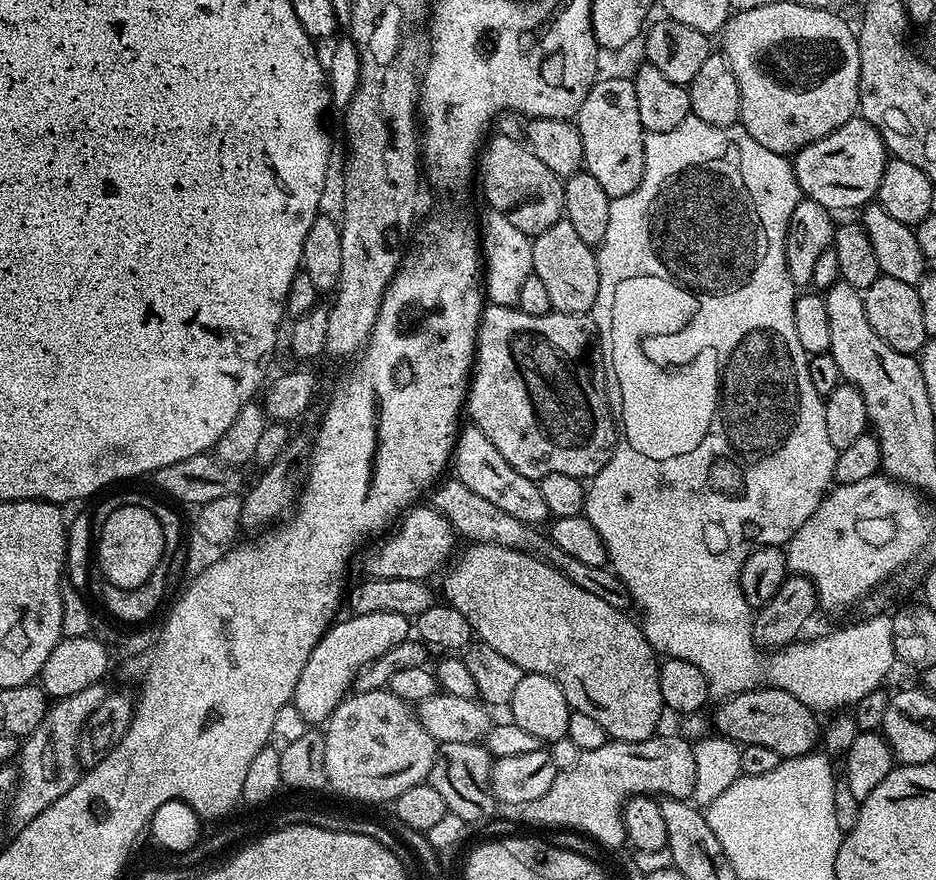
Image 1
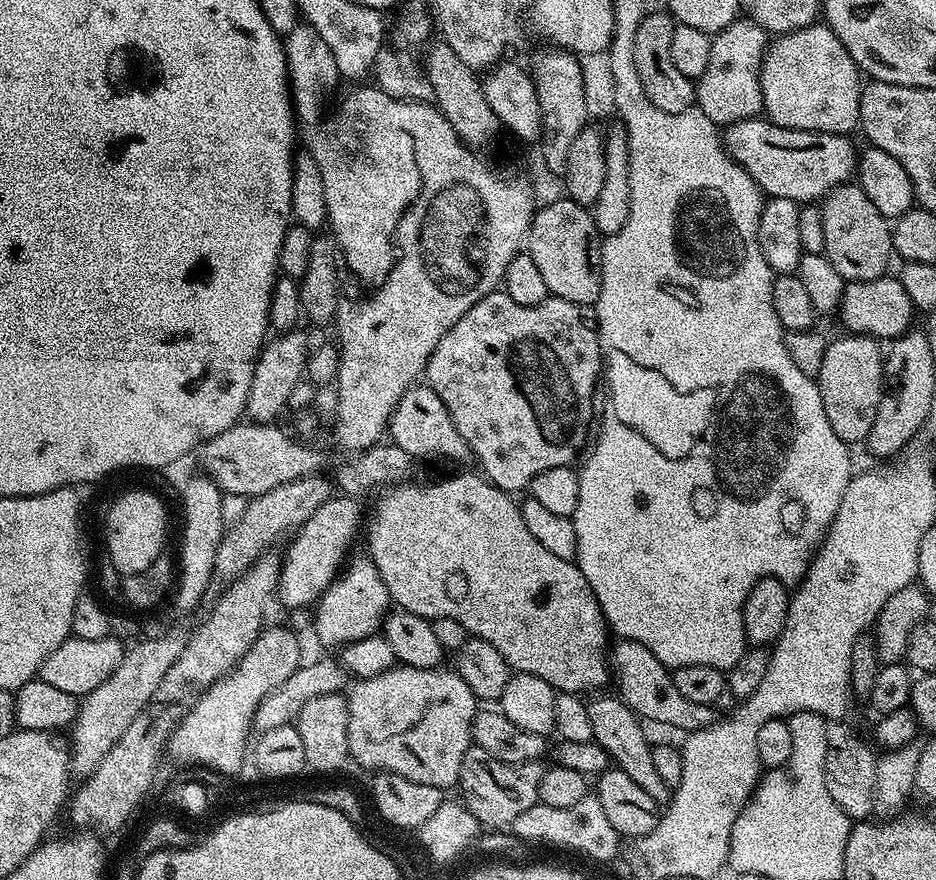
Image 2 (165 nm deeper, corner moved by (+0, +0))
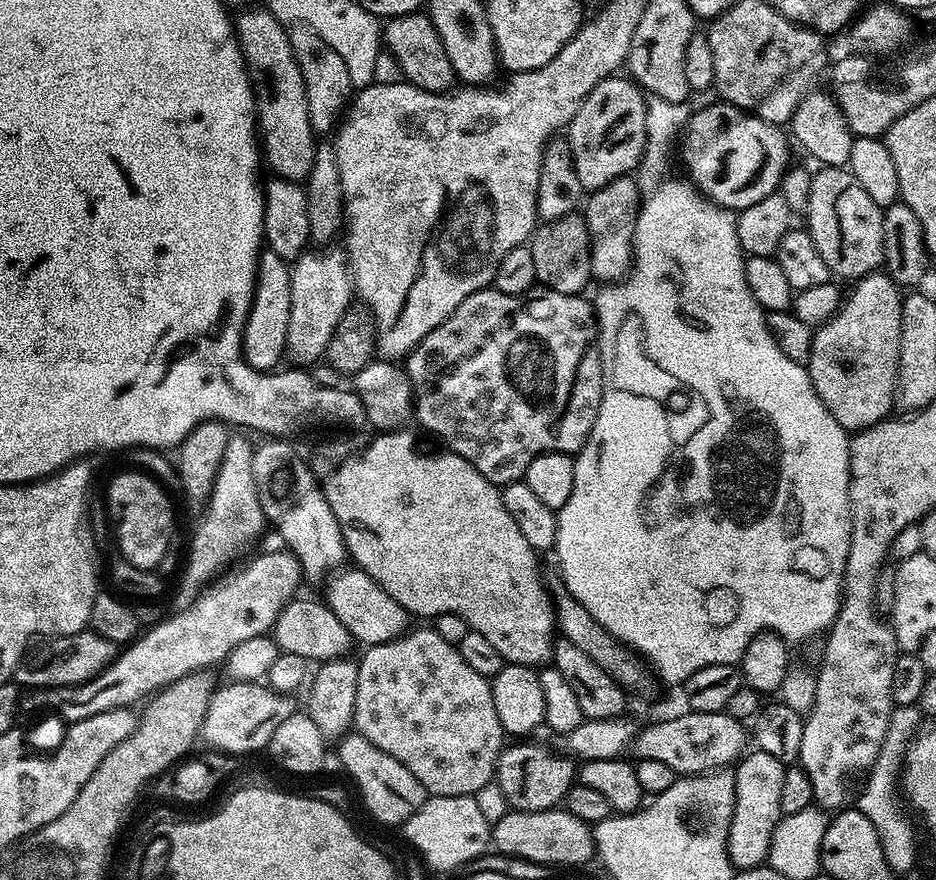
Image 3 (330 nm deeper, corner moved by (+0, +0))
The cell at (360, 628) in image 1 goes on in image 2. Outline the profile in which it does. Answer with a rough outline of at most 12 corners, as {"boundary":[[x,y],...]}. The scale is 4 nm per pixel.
{"boundary":[[371,556],[347,561],[314,605],[333,650],[381,631],[390,597]]}

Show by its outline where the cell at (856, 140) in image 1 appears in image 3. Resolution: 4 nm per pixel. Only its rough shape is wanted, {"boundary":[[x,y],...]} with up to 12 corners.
{"boundary":[[732,104],[697,107],[679,163],[733,210],[778,191],[789,133]]}

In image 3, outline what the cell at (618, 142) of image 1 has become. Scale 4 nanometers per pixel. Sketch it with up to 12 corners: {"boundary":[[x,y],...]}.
{"boundary":[[631,175],[587,197],[597,281],[631,272],[640,185]]}

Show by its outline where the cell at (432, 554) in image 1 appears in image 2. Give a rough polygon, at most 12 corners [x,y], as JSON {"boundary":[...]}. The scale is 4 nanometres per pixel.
{"boundary":[[333,495],[291,537],[278,600],[315,605],[361,535],[359,499]]}

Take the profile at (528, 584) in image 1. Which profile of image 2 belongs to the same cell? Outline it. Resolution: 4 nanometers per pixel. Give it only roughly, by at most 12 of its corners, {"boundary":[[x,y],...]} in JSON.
{"boundary":[[473,472],[375,497],[391,603],[557,693],[610,680],[590,582]]}

